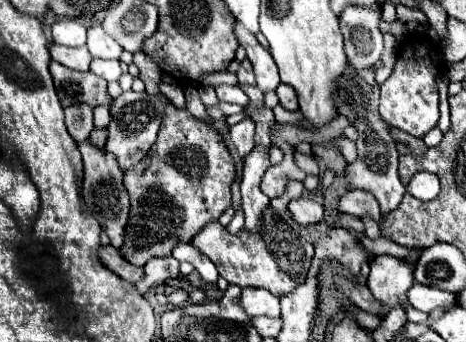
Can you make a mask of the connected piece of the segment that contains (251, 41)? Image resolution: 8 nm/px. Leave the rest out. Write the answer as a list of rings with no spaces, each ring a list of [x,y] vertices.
[[[236,23],[236,37],[240,41],[240,45],[246,49],[250,63],[254,65],[254,73],[256,73],[256,87],[262,93],[274,91],[276,85],[280,83],[278,77],[278,67],[274,65],[272,55],[256,41],[254,35],[250,35],[240,23]]]

